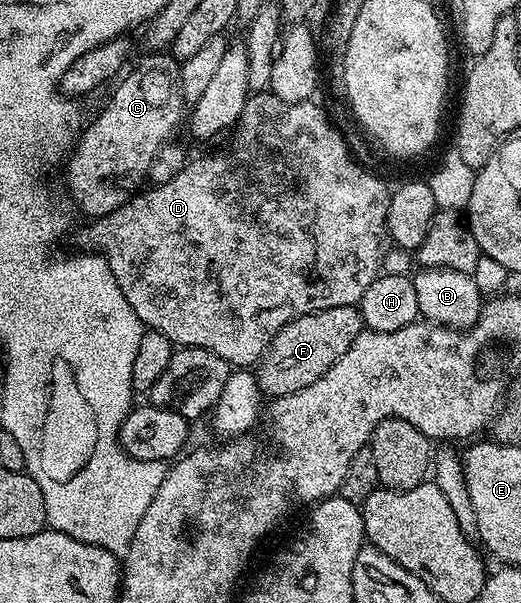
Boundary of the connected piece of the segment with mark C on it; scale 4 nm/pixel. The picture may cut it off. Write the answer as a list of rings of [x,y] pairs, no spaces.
[[[152,53],[145,63],[140,63],[112,91],[112,100],[96,115],[92,124],[79,132],[78,138],[66,160],[68,167],[68,191],[72,194],[71,202],[81,207],[88,217],[108,215],[118,209],[138,189],[145,186],[148,171],[156,155],[164,144],[173,138],[176,126],[186,119],[186,104],[180,93],[180,68],[177,60],[168,53]]]

